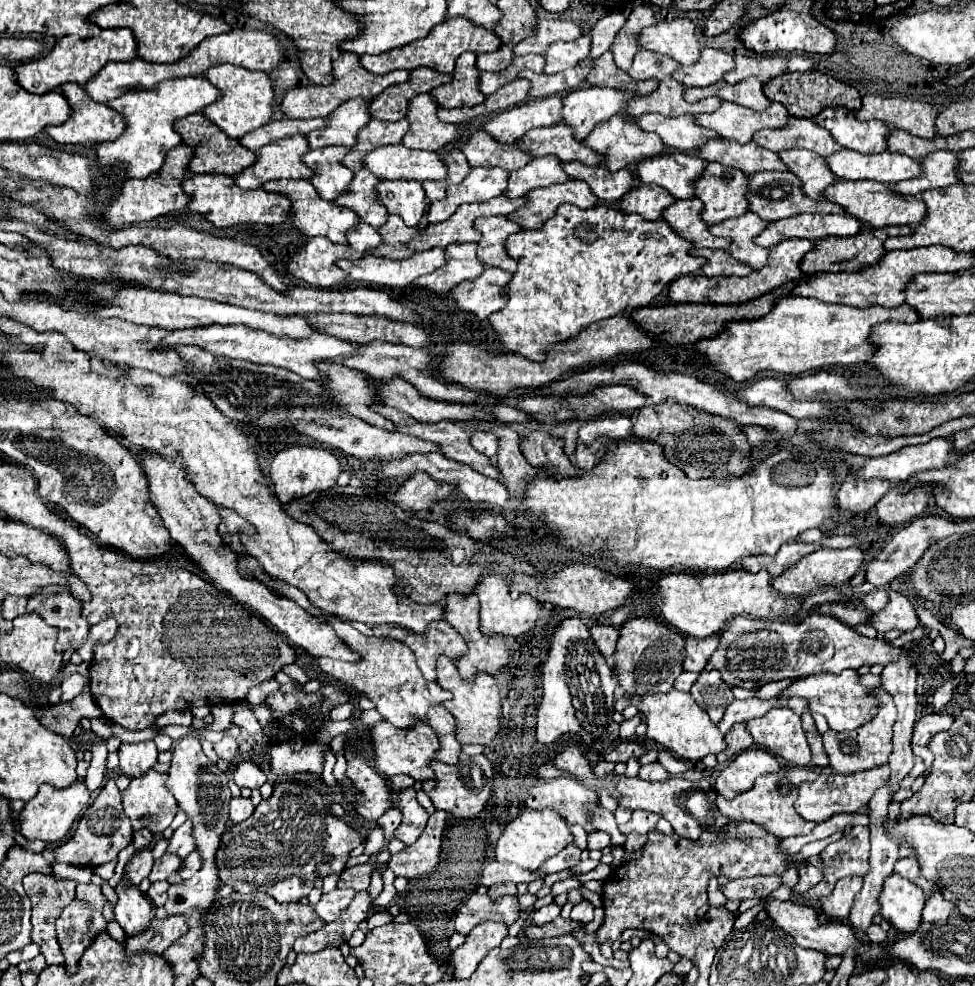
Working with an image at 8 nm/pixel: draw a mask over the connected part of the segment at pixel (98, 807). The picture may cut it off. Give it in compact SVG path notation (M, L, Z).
M108 779L108 783L98 793L96 801L90 805L88 811L90 813L84 813L84 817L80 817L74 835L66 843L62 843L58 849L54 849L56 861L82 865L82 867L96 867L116 859L116 855L132 841L132 825L122 809L120 789L116 787L114 779Z

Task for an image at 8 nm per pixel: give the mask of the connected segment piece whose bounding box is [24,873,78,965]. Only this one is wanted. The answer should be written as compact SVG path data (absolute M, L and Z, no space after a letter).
M28 873L24 877L24 889L28 893L28 897L32 899L32 941L38 943L42 947L42 955L46 957L48 965L64 965L64 957L56 939L56 931L54 931L54 921L58 917L58 913L62 911L64 905L68 905L74 897L74 887L78 883L74 879L62 879L56 875L44 875L44 873Z

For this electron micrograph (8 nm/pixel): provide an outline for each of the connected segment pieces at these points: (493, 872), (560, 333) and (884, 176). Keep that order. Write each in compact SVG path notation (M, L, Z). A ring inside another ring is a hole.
M488 861L482 873L482 885L494 885L500 881L514 881L514 883L530 883L534 879L540 879L540 875L534 875L532 871L524 871L522 867L500 863L500 861Z
M560 205L556 215L540 229L522 229L520 233L508 237L506 251L518 261L518 271L506 287L510 301L504 309L492 313L488 321L508 351L532 361L546 361L548 347L568 341L568 337L576 337L576 333L586 329L590 323L614 317L628 309L648 307L650 301L656 299L676 277L698 273L704 259L690 255L692 247L692 241L684 241L684 237L668 227L664 219L644 221L636 213L628 215L606 205L596 205L592 209ZM584 229L594 233L596 239L584 239Z
M842 149L830 155L826 161L838 179L874 179L896 185L920 175L920 161L890 151L866 155L852 149Z

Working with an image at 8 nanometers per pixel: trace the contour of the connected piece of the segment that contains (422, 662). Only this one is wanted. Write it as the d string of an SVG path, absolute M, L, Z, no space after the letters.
M444 619L438 623L432 623L428 633L412 633L410 629L400 629L396 625L376 625L372 631L376 637L384 635L384 637L390 637L408 645L414 651L418 667L428 681L436 679L436 659L440 655L448 655L450 659L456 659L466 653L464 639Z

